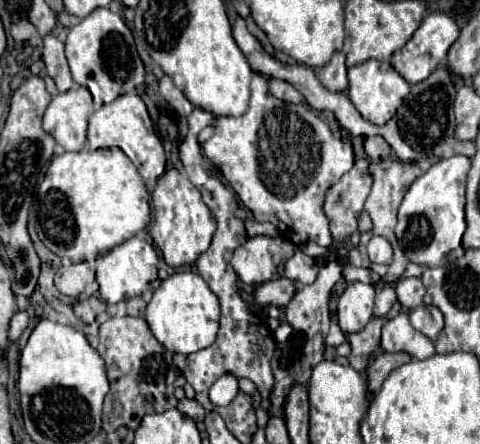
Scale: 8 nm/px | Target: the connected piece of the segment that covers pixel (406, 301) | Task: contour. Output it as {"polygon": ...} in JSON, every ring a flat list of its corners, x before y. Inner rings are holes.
{"polygon":[[410,277,410,279,400,279,396,285,396,295,402,307,416,309,416,305,422,305,422,297,426,293,420,277]]}

